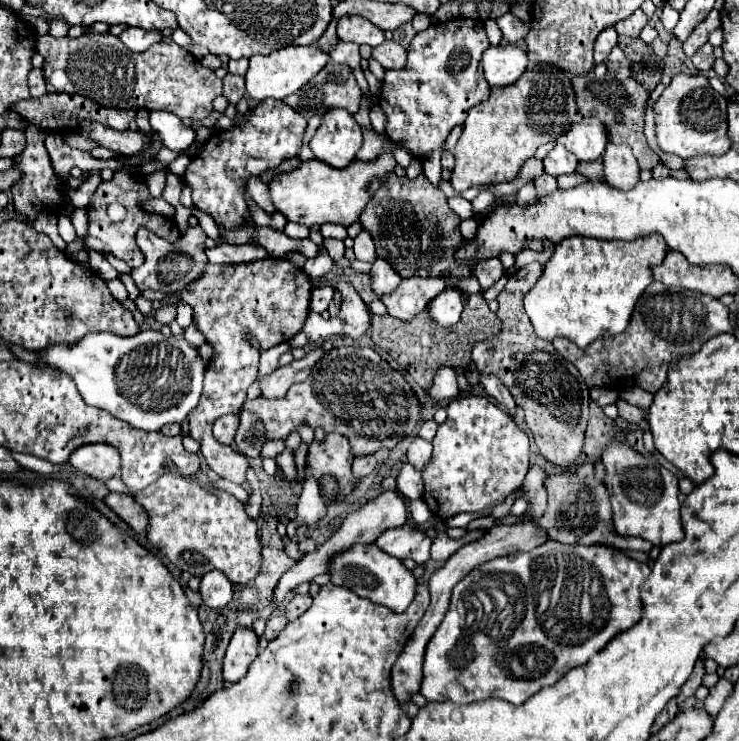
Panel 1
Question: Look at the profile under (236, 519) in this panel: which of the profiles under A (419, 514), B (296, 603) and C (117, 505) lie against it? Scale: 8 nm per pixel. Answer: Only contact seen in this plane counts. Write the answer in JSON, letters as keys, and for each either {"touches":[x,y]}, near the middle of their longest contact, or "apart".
{"A":"apart","B":"apart","C":{"touches":[145,513]}}

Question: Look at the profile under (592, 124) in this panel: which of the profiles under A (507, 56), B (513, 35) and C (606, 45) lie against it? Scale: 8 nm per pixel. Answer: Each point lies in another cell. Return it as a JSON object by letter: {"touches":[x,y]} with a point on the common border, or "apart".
{"A":"apart","B":"apart","C":"apart"}

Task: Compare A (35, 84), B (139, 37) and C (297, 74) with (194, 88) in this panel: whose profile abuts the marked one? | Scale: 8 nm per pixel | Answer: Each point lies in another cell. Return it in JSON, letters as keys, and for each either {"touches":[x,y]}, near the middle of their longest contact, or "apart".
{"A":{"touches":[45,80]},"B":{"touches":[138,51]},"C":"apart"}

